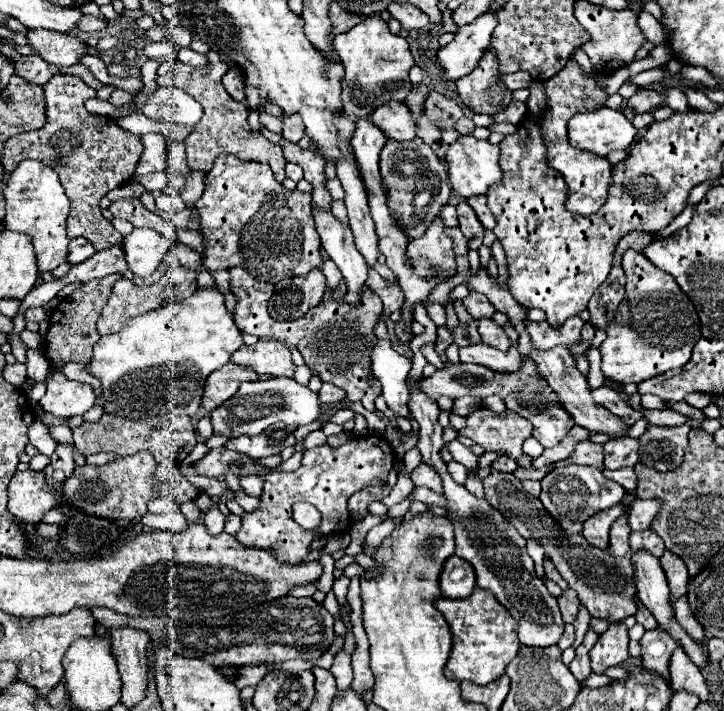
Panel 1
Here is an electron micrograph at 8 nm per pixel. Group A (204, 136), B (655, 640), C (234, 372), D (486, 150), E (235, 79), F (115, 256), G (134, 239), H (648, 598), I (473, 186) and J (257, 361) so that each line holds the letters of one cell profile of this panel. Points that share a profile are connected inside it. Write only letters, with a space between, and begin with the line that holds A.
A
B
C
D I
E
F
G
H
J

